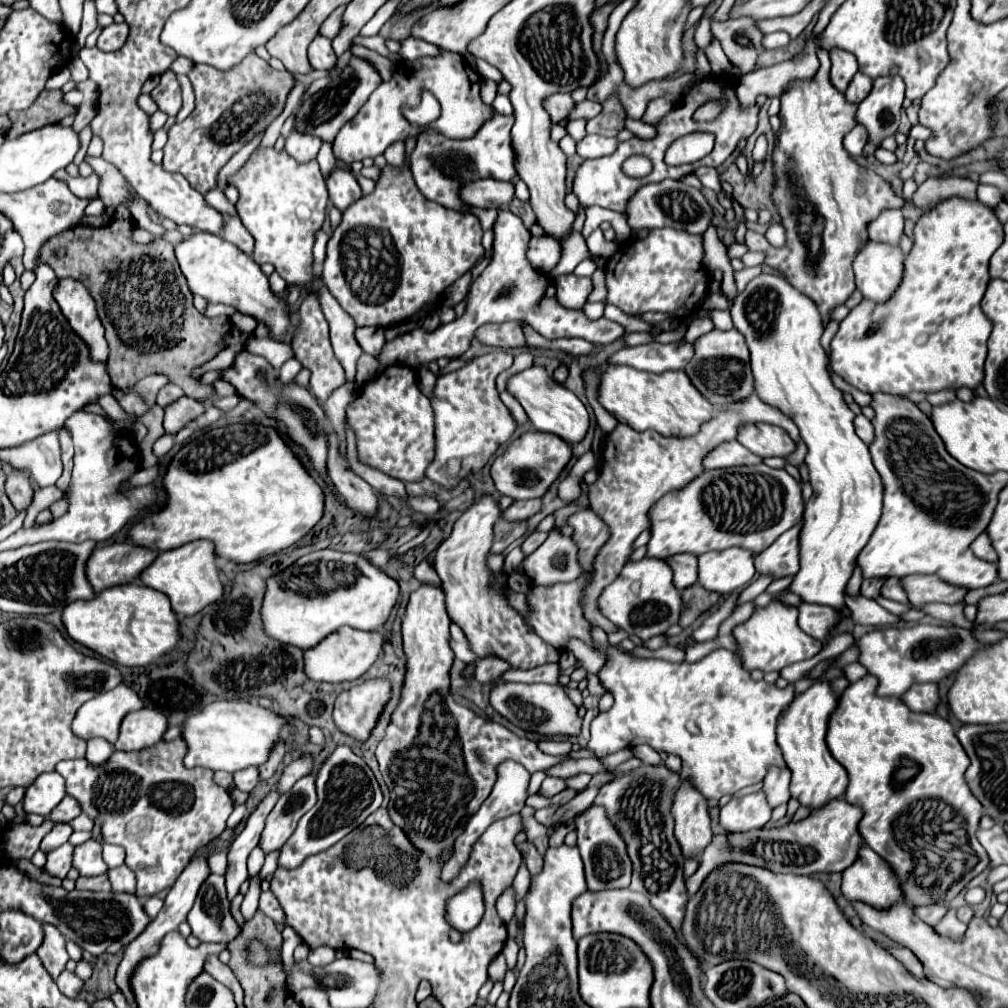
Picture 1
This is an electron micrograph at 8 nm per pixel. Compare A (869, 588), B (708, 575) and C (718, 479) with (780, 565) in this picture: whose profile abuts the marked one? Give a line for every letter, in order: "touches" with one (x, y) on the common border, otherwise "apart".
A: apart
B: touches (754, 565)
C: touches (777, 538)

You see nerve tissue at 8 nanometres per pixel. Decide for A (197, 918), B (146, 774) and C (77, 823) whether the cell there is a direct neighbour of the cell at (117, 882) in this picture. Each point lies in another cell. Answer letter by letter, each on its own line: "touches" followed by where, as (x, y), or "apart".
A: apart
B: touches (134, 875)
C: apart

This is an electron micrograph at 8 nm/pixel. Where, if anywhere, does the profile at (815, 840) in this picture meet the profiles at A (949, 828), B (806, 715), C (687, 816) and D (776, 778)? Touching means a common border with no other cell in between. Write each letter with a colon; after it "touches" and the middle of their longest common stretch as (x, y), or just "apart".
A: touches (861, 817)
B: touches (827, 802)
C: touches (707, 845)
D: apart

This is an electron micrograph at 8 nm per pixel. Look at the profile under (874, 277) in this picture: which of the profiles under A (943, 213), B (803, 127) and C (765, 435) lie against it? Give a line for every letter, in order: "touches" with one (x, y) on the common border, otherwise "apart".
A: touches (894, 290)
B: touches (853, 261)
C: apart

